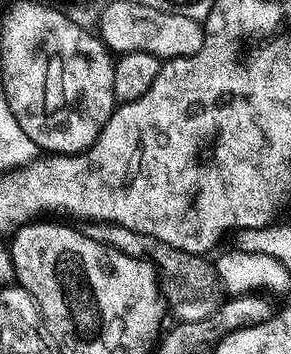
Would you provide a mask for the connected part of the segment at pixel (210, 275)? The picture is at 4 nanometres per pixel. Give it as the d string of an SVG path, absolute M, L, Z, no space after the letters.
M96 222L91 225L90 235L95 240L110 244L141 258L150 258L158 269L160 287L164 293L167 307L176 315L177 321L197 320L214 314L214 310L222 303L220 278L216 273L215 263L211 259L195 252L183 252L161 240L150 238L146 234L138 234L134 230L126 230L118 224Z

